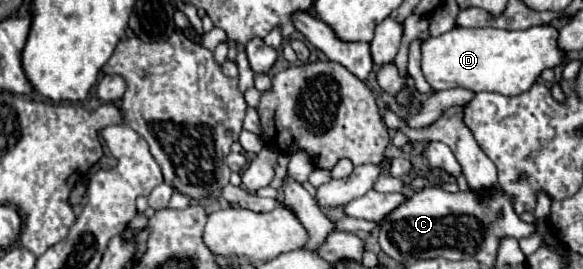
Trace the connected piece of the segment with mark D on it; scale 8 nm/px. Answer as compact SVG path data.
M553 25L529 27L525 31L455 27L421 43L421 69L435 91L465 87L473 93L495 91L501 95L519 95L525 93L545 69L555 69L567 61L567 53L559 49L557 41L559 31Z

